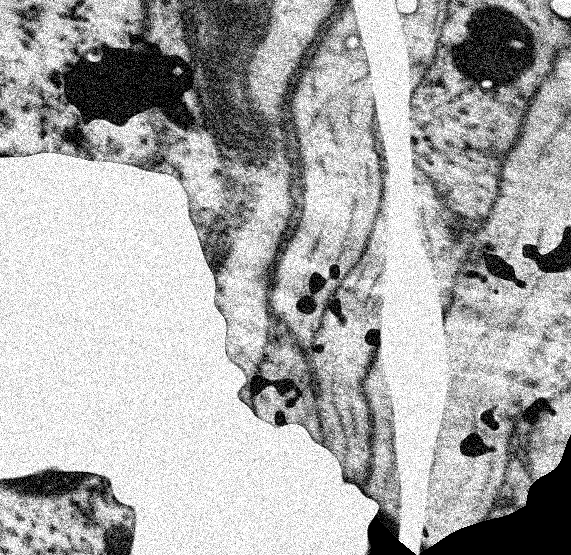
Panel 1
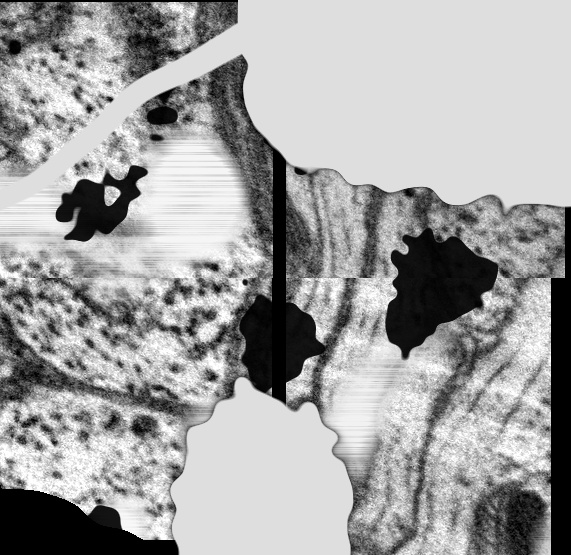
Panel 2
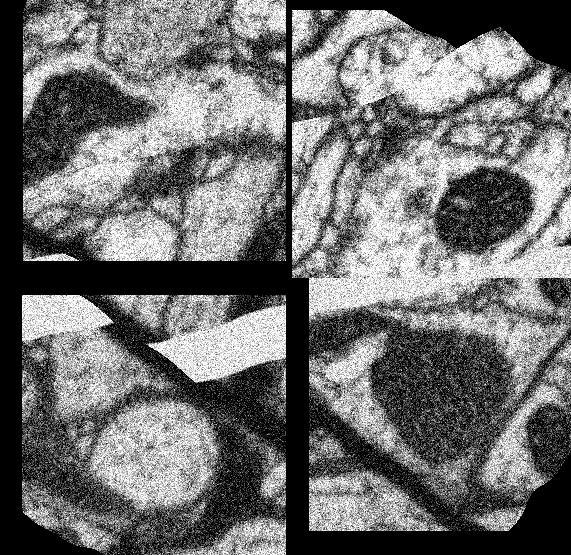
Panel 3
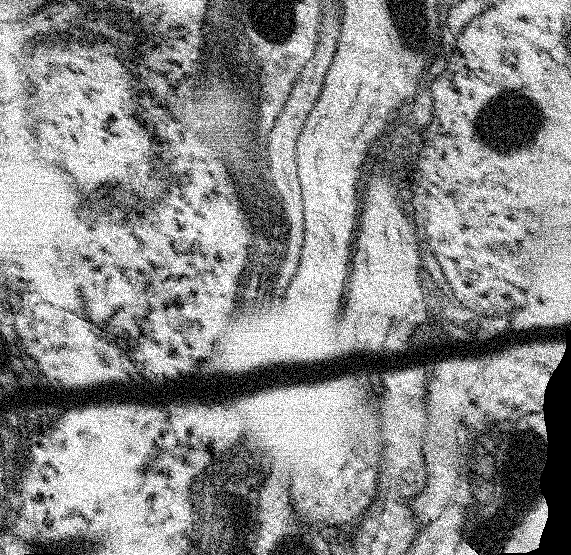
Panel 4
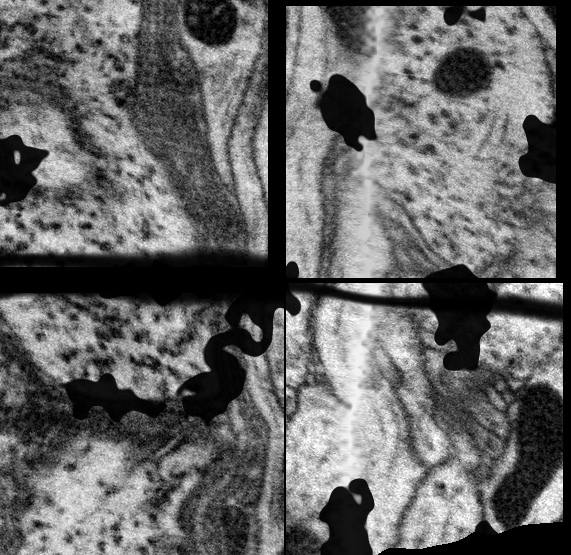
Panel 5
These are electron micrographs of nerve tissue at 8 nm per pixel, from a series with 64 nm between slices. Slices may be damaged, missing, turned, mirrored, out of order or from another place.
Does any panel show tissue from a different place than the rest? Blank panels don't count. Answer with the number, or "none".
3

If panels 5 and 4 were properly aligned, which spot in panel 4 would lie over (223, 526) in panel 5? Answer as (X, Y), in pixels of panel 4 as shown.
(223, 509)

